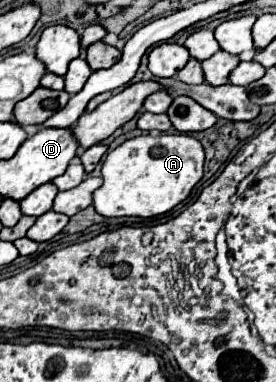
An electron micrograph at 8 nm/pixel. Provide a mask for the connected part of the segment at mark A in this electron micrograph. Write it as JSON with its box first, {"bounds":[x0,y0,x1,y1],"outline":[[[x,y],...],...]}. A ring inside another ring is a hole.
{"bounds":[93,134,205,218],"outline":[[[141,134],[125,140],[105,156],[103,184],[93,192],[93,206],[99,214],[153,218],[183,202],[193,186],[203,178],[205,152],[197,138],[189,134]]]}

